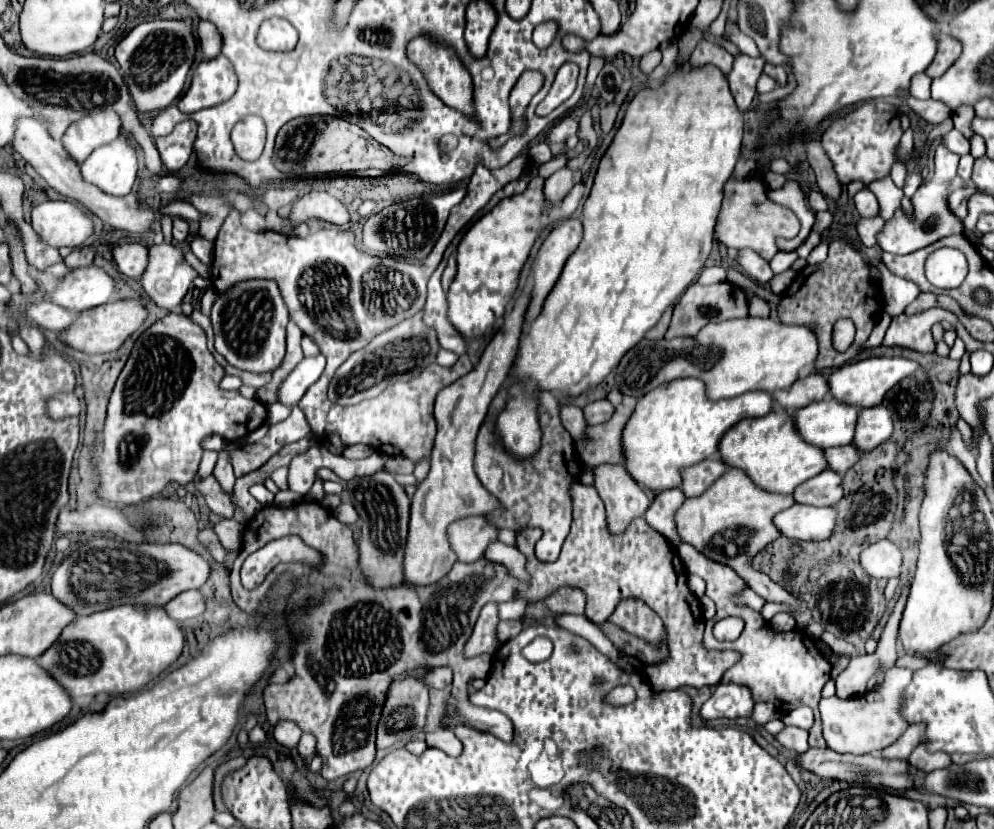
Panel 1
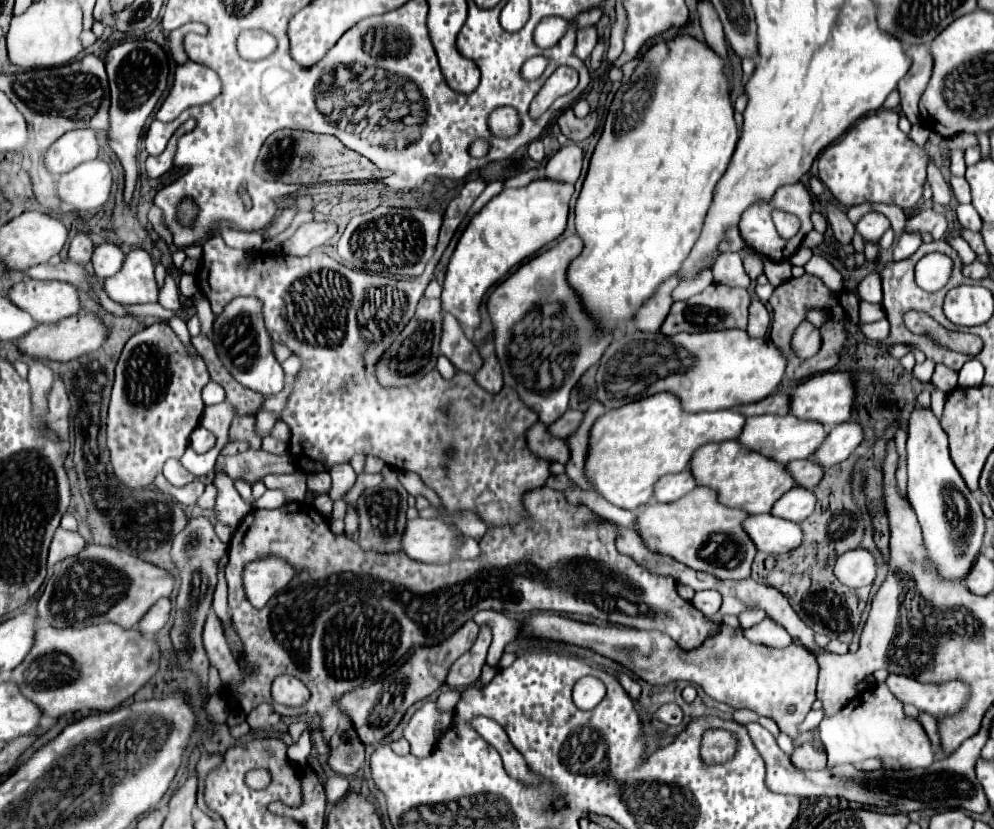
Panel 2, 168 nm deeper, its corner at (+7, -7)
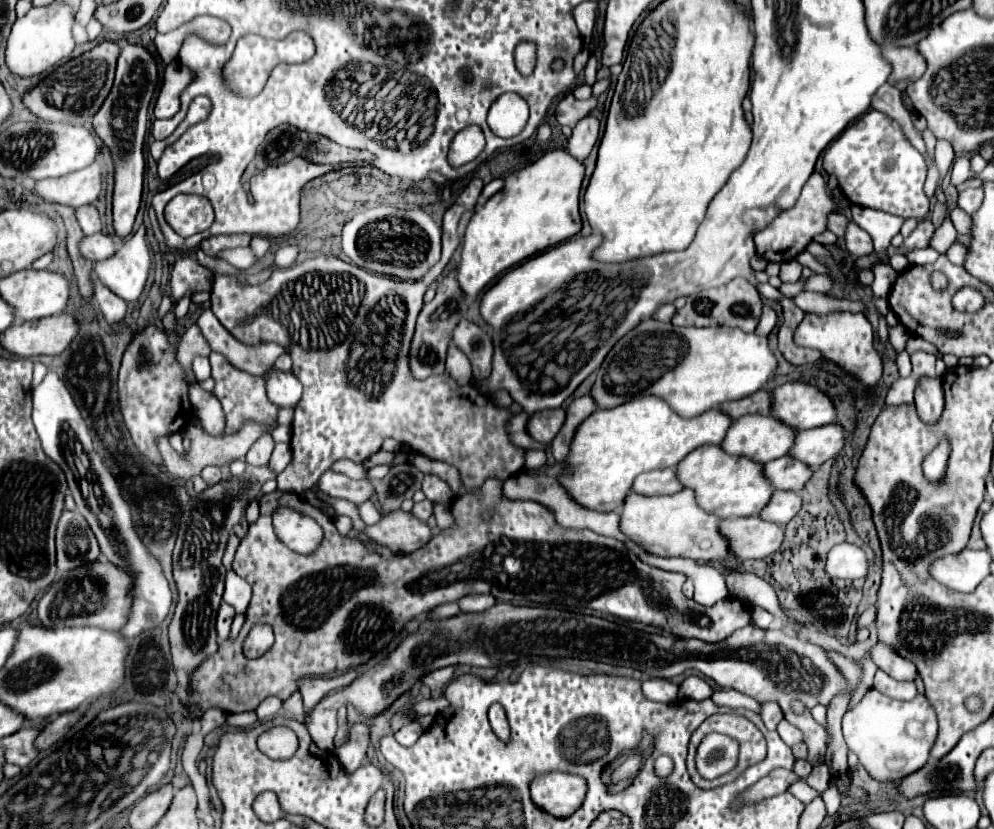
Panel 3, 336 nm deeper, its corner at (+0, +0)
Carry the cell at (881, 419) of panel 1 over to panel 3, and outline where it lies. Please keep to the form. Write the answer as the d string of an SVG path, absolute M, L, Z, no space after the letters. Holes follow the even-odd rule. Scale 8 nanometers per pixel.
M825 424L797 434L795 446L789 452L793 458L815 468L833 460L845 446L845 428L841 424Z

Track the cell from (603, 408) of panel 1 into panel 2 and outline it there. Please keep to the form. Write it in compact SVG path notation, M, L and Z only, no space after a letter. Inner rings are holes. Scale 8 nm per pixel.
M566 411L558 421L548 425L548 433L558 437L558 439L566 439L582 421L582 411Z

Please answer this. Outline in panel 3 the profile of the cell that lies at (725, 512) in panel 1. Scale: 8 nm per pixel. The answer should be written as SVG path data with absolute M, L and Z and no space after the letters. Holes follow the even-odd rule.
M685 488L671 496L643 496L631 492L621 510L621 532L655 556L681 556L691 560L723 560L729 556L729 540L719 530L721 518L701 510L695 492Z

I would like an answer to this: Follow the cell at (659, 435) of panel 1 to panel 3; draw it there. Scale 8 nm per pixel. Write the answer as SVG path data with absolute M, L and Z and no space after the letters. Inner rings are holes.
M639 396L617 408L595 410L575 432L567 458L569 474L559 482L585 508L619 512L625 494L641 472L677 466L691 450L703 444L721 444L733 424L731 416L711 408L695 418L683 418L657 396Z

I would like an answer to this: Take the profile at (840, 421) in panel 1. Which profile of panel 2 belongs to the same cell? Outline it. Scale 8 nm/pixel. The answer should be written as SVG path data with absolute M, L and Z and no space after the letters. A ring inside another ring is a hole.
M760 415L760 417L746 417L742 435L738 437L742 447L750 447L750 451L756 451L768 459L774 459L778 463L790 463L794 459L808 459L818 443L826 437L826 429L822 429L820 423L810 423L796 419L794 415Z

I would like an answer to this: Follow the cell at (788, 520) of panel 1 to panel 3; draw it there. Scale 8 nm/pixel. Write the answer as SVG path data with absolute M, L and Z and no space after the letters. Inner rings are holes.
M759 516L727 518L721 522L721 532L729 538L731 556L737 560L767 558L777 552L785 540L785 526L761 520Z

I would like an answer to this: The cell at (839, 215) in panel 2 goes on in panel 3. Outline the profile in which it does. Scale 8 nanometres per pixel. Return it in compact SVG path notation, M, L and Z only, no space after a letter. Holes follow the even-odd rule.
M849 220L849 224L847 224L845 244L853 256L867 256L873 252L873 244L869 240L869 234L865 230L861 230L857 224L853 224L853 220Z

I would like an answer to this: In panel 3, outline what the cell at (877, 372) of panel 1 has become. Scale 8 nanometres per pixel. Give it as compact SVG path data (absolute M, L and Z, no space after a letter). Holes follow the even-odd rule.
M785 382L775 388L771 414L797 430L825 426L837 418L833 400L821 388L805 382Z

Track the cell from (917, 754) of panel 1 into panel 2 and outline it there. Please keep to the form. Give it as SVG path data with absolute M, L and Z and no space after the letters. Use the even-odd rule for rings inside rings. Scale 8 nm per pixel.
M884 683L864 689L860 697L852 699L838 715L820 723L820 737L828 753L828 767L860 765L866 759L880 759L884 769L916 769L930 767L934 753L930 739L916 719L908 719L902 703L890 695Z

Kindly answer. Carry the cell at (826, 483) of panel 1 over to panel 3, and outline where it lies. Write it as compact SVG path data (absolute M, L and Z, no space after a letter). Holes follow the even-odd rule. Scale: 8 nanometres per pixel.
M775 490L771 502L759 512L763 520L777 522L777 524L787 524L797 516L801 510L801 496L797 492L785 492L785 490Z

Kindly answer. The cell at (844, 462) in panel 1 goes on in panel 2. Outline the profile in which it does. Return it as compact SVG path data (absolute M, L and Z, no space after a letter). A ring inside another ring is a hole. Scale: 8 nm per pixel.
M810 459L790 461L790 463L786 463L786 471L792 475L794 483L804 489L816 487L818 479L822 479L822 467L816 467L816 463Z

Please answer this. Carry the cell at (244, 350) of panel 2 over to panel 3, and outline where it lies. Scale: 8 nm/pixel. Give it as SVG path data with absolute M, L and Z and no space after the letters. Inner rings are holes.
M275 366L265 370L265 390L273 404L295 406L301 398L301 382L293 376L291 370L277 370Z

